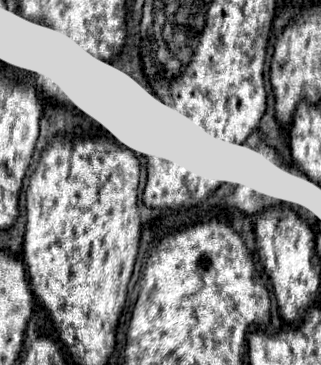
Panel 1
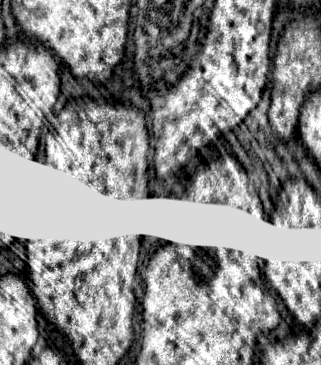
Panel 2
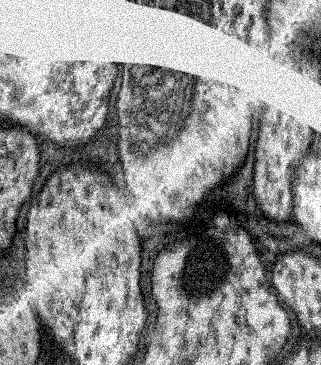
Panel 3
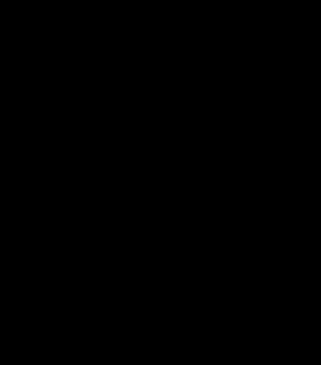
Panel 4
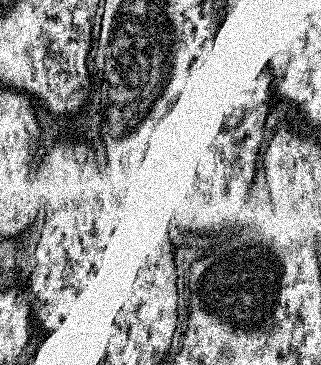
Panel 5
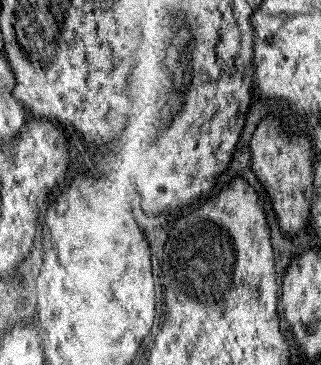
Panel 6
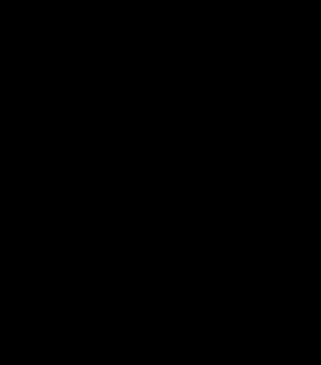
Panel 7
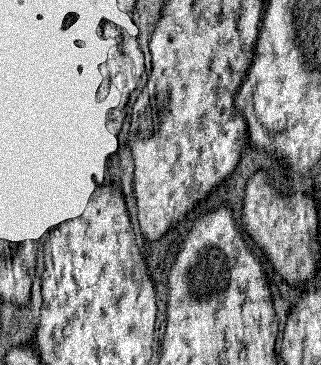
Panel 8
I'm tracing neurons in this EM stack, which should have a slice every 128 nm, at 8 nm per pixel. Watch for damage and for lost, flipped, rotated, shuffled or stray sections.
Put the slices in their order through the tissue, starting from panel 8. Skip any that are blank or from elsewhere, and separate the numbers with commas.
8, 6, 5, 3, 2, 1

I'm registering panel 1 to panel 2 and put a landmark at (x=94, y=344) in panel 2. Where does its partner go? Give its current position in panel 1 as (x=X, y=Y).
(x=85, y=351)

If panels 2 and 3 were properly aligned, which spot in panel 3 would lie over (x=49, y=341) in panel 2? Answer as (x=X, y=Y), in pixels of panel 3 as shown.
(x=51, y=348)

